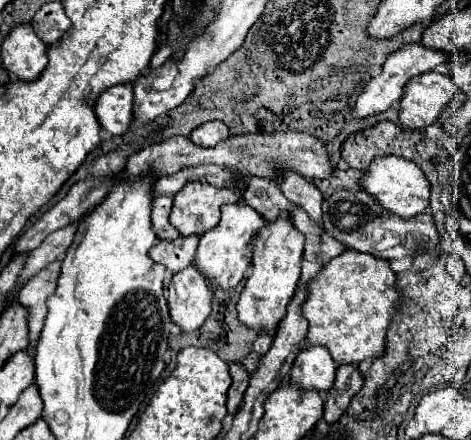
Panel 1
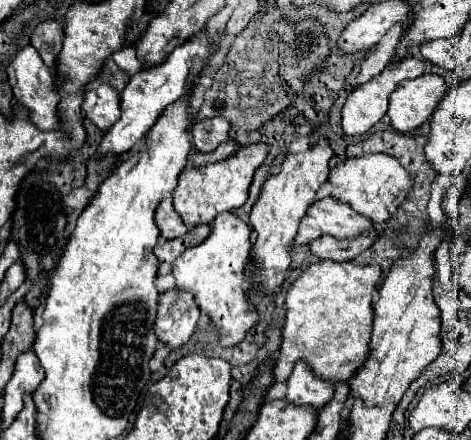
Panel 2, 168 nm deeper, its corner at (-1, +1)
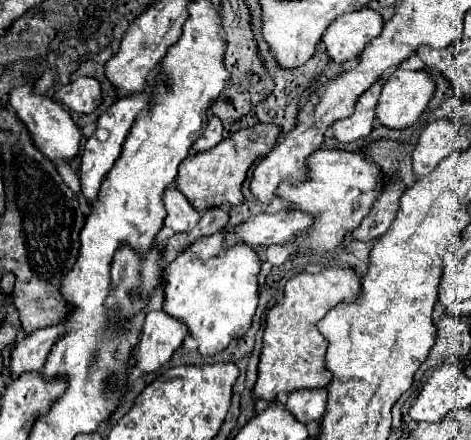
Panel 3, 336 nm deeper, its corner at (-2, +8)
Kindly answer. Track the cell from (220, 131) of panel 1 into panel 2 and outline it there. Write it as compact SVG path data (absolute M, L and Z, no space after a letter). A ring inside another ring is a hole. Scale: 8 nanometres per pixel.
M211 117L193 125L193 145L199 151L215 151L229 137L229 123L223 117Z

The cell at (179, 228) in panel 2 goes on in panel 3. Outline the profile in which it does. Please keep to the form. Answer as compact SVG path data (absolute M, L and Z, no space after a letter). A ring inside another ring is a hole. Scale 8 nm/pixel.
M170 186L164 192L164 204L168 212L164 224L174 232L188 232L198 224L200 214L190 206L186 196L176 186Z

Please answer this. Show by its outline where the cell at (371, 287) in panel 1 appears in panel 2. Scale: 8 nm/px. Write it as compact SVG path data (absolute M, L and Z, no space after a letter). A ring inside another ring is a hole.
M317 261L287 291L287 319L283 343L275 363L275 381L285 381L297 359L305 359L319 377L349 381L371 353L373 303L371 293L383 279L379 265L355 265L353 261Z

